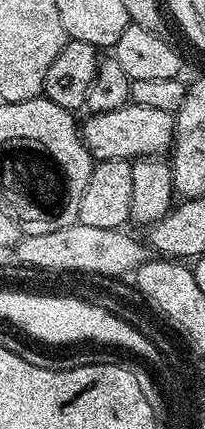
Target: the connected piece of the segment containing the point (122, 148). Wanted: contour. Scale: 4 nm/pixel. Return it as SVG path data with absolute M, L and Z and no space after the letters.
M132 101L107 113L90 114L86 123L80 124L81 138L94 160L142 159L144 155L164 156L172 148L174 116L163 109L147 109Z

